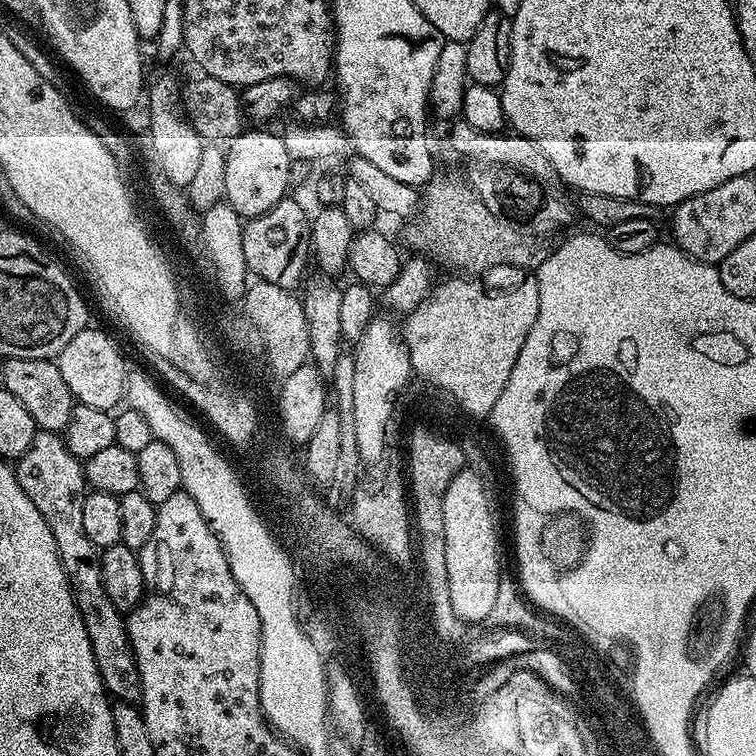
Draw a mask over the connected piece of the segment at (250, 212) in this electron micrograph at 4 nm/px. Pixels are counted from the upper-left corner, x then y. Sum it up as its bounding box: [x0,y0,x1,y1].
[224,130,294,218]

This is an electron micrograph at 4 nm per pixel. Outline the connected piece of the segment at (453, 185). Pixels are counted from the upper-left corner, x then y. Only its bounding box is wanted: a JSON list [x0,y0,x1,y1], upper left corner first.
[408,174,546,274]

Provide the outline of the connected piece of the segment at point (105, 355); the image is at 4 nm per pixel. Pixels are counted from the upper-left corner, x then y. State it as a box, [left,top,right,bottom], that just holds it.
[54,326,129,412]

